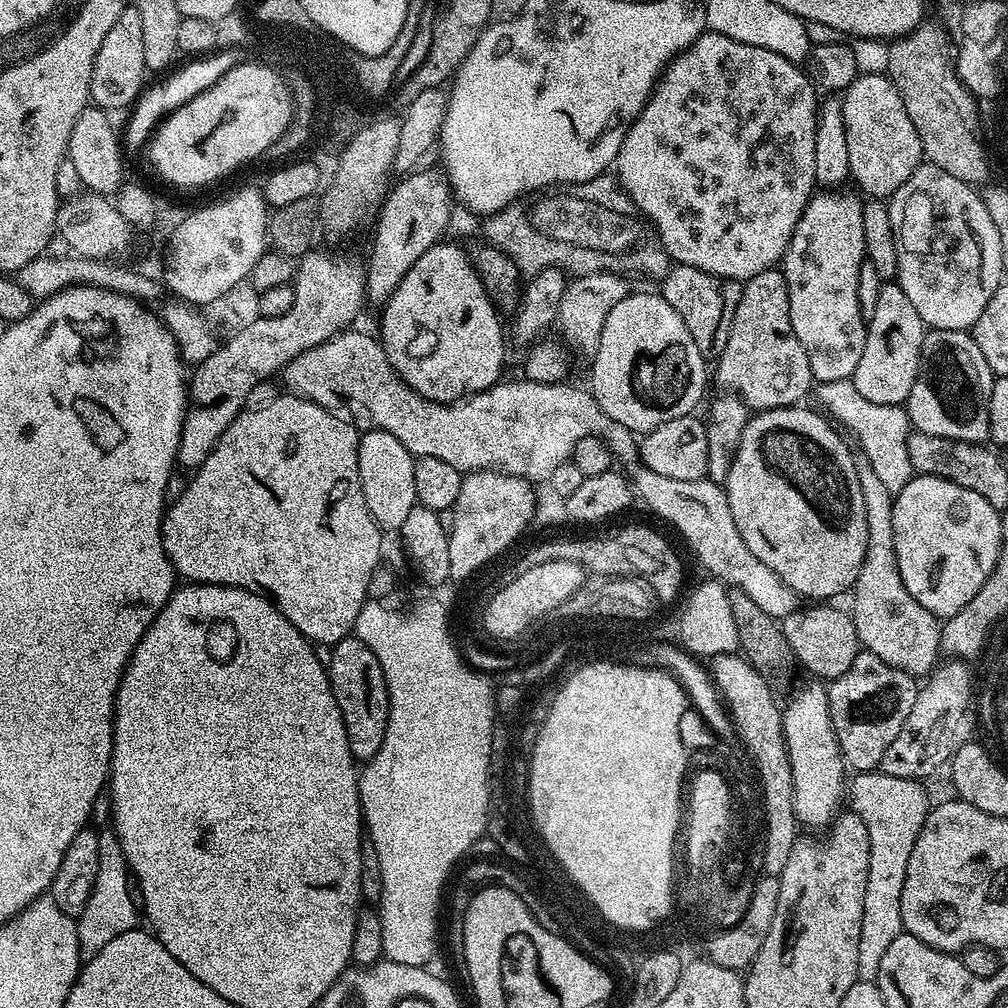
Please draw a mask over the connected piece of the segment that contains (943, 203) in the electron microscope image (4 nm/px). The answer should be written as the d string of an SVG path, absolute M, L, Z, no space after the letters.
M924 162L906 178L903 186L887 201L890 226L894 226L894 242L898 246L896 280L900 289L910 298L914 310L923 318L929 329L971 329L986 302L1005 279L1006 266L1002 262L1002 242L990 210L986 210L984 197L973 185L946 174L946 170Z

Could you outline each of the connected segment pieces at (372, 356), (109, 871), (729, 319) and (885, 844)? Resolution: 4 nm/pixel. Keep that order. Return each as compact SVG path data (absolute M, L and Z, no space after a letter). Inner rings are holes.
M345 330L339 332L337 336L331 336L325 344L314 346L310 350L306 350L302 354L298 354L298 358L294 358L282 371L282 378L289 393L294 396L300 396L303 400L314 402L318 406L322 406L330 414L334 414L334 418L342 418L342 422L354 425L358 430L367 430L373 432L374 430L382 430L386 434L394 434L394 438L398 438L398 442L402 442L402 446L406 446L406 450L412 453L413 457L429 456L430 458L442 458L442 462L446 462L450 466L454 466L462 474L469 472L479 472L486 468L494 468L498 472L505 472L511 476L521 476L524 480L531 480L533 482L544 482L550 474L554 474L557 466L569 463L572 459L572 451L574 446L586 436L598 436L604 441L604 444L610 449L613 454L615 463L625 464L626 467L632 468L630 471L630 480L634 485L634 492L637 497L640 496L665 520L668 524L673 524L678 531L684 535L686 543L692 547L694 555L700 559L700 564L705 568L709 577L715 578L725 585L731 586L733 589L739 590L742 594L747 594L751 600L756 603L759 608L766 614L770 614L774 618L783 618L789 616L791 612L796 611L801 607L801 597L797 596L796 591L790 586L786 586L786 582L782 582L782 578L778 574L774 574L770 570L770 566L766 566L766 562L762 562L762 558L754 558L754 554L750 554L750 546L746 546L746 542L742 542L742 534L738 534L738 526L734 522L734 514L730 514L730 506L728 505L728 493L721 485L715 484L713 480L707 478L703 480L683 480L682 478L666 478L666 474L656 474L654 470L644 467L641 463L642 457L638 447L637 433L630 431L626 426L622 426L618 422L614 422L603 410L598 406L598 402L592 397L591 391L587 387L575 388L569 382L561 382L558 384L543 384L542 382L534 382L527 378L519 378L520 380L512 380L509 384L505 382L497 382L491 388L487 388L484 392L477 392L469 395L467 398L450 404L440 404L437 400L428 400L425 396L419 396L415 390L408 385L408 383L401 378L394 370L394 366L389 362L388 355L384 353L384 345L375 335L367 336L364 332L352 332L356 330Z
M105 839L100 846L98 858L98 874L94 878L94 886L86 906L75 917L76 933L80 943L80 955L87 958L98 954L106 942L118 938L118 934L126 934L126 930L137 927L138 910L129 899L126 882L130 879L130 869L124 860L124 852L115 839Z
M676 264L666 272L663 273L664 300L674 306L686 330L690 330L690 338L694 338L694 346L698 346L700 353L706 358L719 358L726 346L726 338L730 338L730 326L734 326L734 310L738 310L741 281L706 274L685 264Z
M881 772L857 773L850 788L856 791L855 811L862 818L870 838L870 874L866 882L866 902L862 914L862 930L858 934L858 977L875 981L882 954L893 944L894 938L904 931L902 922L902 882L906 878L906 862L910 850L922 830L931 802L916 780L894 778Z

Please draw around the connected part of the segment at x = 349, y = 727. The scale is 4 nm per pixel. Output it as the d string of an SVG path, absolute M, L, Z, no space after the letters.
M349 634L338 643L331 645L332 657L327 657L326 667L328 669L328 681L334 690L334 698L338 702L338 710L342 714L342 722L346 726L348 745L353 760L367 762L382 750L382 738L386 734L388 725L388 683L382 674L382 666L378 666L378 658L366 642L362 642L355 634Z

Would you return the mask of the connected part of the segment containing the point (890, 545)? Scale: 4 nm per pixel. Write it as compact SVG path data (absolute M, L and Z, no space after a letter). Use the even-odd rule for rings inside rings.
M863 454L856 456L856 469L858 470L858 484L862 489L862 504L866 510L866 558L862 558L858 578L850 589L850 597L852 596L850 615L861 645L867 651L878 654L878 658L882 658L890 666L901 668L911 676L924 678L931 673L933 668L937 667L936 656L941 655L941 621L933 612L926 610L926 606L922 606L922 602L918 602L914 594L906 590L906 582L902 582L902 574L898 570L898 554L894 550L893 494L886 490L885 485L874 474L873 467Z

